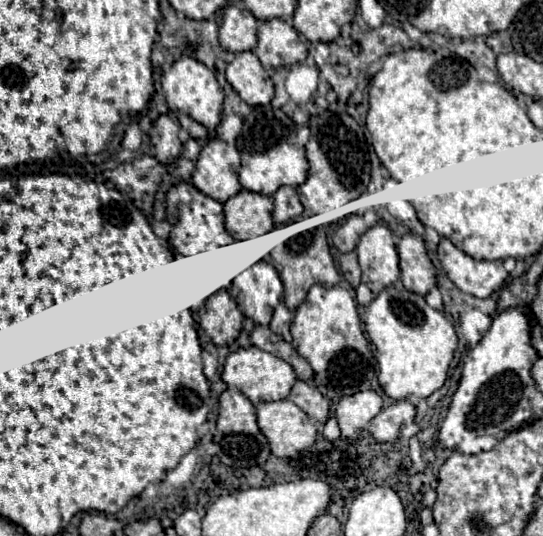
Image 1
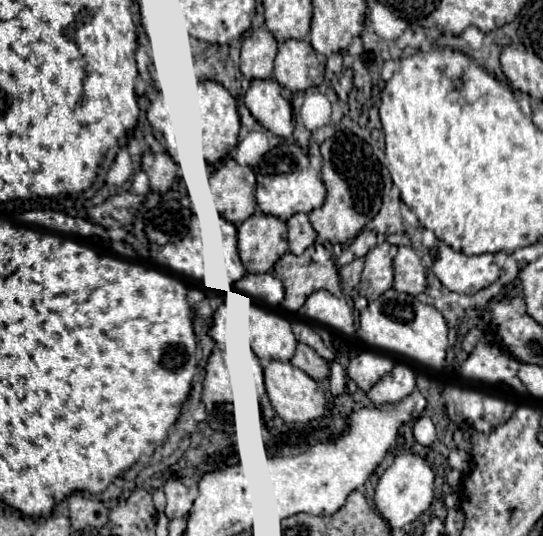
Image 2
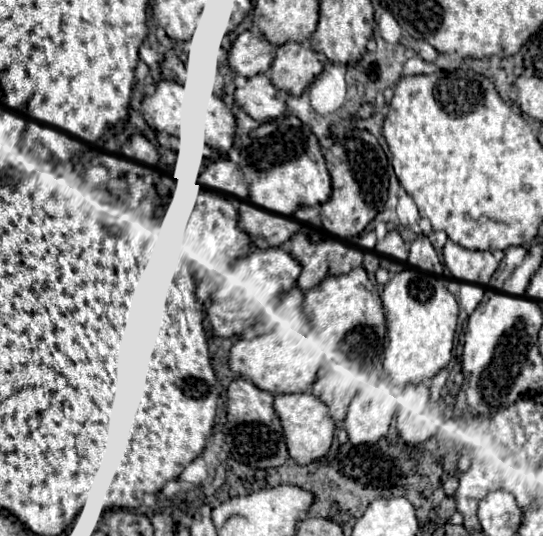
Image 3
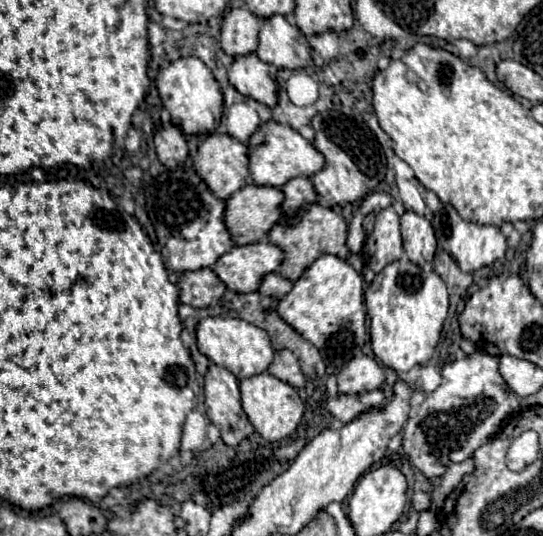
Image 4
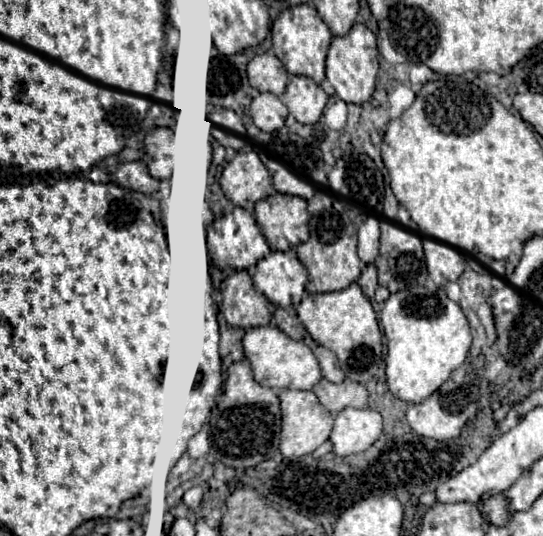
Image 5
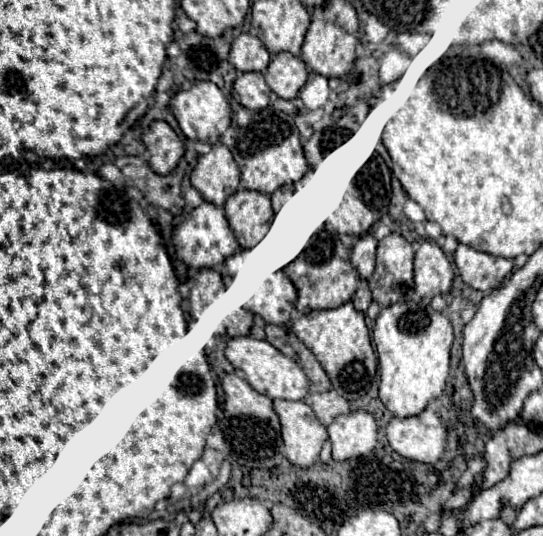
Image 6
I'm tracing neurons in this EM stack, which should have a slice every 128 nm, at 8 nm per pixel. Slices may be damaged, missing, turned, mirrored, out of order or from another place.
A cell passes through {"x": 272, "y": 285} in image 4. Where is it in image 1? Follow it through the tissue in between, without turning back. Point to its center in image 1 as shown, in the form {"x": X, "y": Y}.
{"x": 282, "y": 320}

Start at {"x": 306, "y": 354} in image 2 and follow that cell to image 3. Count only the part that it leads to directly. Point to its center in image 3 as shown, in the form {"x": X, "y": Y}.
{"x": 340, "y": 389}

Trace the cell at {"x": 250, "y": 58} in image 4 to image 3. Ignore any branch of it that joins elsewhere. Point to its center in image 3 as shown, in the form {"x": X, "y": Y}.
{"x": 259, "y": 99}

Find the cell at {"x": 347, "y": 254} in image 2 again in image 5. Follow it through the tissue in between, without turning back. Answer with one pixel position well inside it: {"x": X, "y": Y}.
{"x": 369, "y": 233}

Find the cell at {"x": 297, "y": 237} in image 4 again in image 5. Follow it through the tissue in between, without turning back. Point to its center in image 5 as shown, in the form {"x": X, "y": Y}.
{"x": 332, "y": 257}

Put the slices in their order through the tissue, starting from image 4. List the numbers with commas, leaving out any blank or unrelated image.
4, 2, 1, 3, 6, 5

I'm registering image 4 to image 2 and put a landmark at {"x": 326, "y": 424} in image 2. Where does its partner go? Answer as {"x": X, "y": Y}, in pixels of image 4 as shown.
{"x": 304, "y": 445}

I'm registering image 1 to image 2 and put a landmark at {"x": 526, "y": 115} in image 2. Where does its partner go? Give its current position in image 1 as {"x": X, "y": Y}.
{"x": 518, "y": 103}

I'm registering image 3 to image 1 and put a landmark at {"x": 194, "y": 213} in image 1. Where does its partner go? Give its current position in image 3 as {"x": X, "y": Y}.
{"x": 200, "y": 207}

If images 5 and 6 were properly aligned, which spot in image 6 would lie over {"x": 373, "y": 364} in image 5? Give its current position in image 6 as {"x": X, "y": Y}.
{"x": 365, "y": 386}

